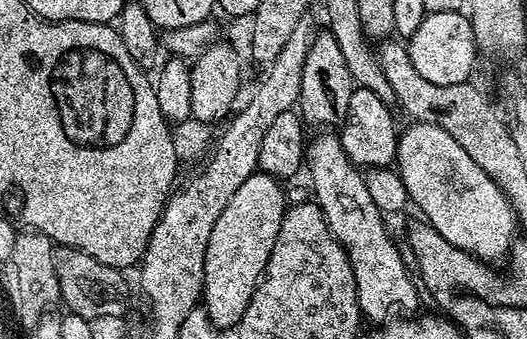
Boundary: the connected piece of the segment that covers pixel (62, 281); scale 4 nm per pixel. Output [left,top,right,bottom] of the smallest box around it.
[53,245,128,321]

